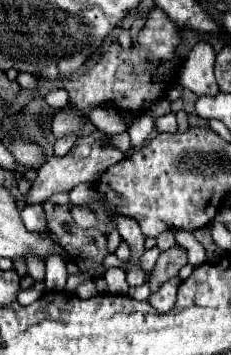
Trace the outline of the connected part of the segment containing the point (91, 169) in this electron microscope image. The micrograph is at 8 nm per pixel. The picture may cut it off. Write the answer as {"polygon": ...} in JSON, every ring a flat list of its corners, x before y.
{"polygon":[[95,131,93,135,79,137,77,143,73,145,73,149,67,155,63,155,63,157,57,157,57,155,49,157,49,161,41,169,37,169,37,177,31,183,31,189,27,191,27,195,23,197,23,205,45,203,55,193,69,193,79,183,93,183,107,171,107,167,111,167,117,161,121,161,125,155,119,149,111,147,111,145,103,145,101,143,101,135,103,133]]}

